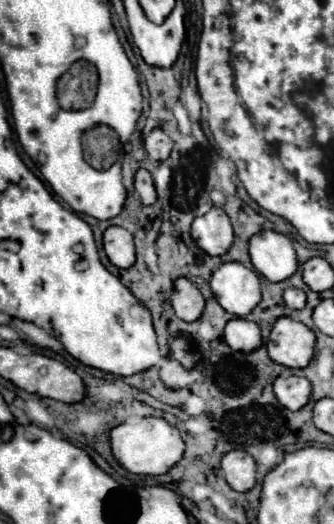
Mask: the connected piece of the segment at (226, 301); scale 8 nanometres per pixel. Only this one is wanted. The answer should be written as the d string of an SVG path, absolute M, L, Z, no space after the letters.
M240 262L220 264L212 272L210 290L218 304L234 316L246 316L260 302L260 280Z

